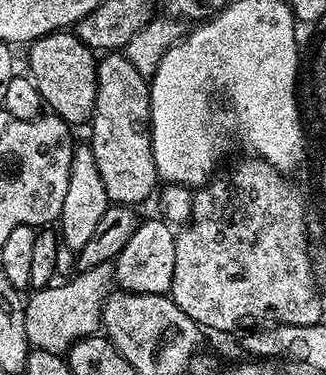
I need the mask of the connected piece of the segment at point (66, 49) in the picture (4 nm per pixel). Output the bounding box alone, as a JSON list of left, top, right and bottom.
[29,31,97,127]

